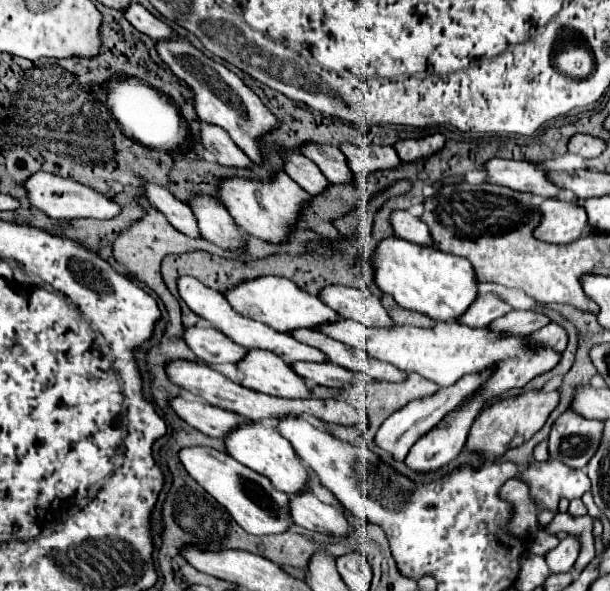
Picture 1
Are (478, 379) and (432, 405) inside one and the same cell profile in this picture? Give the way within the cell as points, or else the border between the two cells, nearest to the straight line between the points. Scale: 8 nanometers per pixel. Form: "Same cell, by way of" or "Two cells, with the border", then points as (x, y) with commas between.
Same cell, by way of (442, 397)

